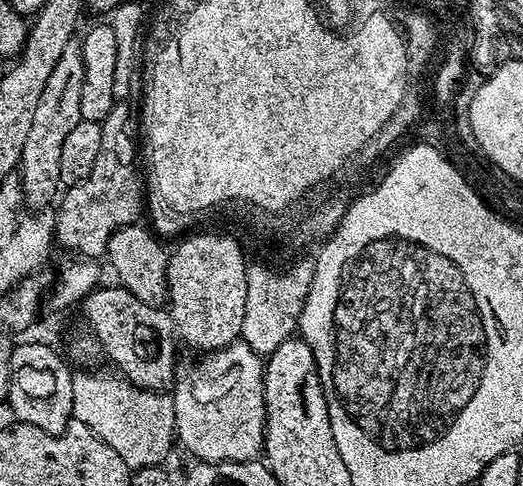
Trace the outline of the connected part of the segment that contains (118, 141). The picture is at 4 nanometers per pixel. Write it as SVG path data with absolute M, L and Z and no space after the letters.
M116 103L114 107L111 109L111 113L101 122L101 152L97 154L97 163L93 163L93 171L89 171L89 175L84 179L81 183L77 183L76 185L68 185L66 186L65 192L62 194L61 200L58 202L59 210L54 210L53 220L55 223L55 236L54 240L56 242L59 241L64 245L65 248L71 252L71 255L78 255L83 259L99 259L106 254L107 244L109 243L109 239L113 236L113 234L118 231L121 227L125 227L126 225L134 225L136 222L140 220L139 216L143 213L143 185L139 182L139 173L135 170L135 149L137 153L137 145L131 142L131 109L127 106L127 103Z

